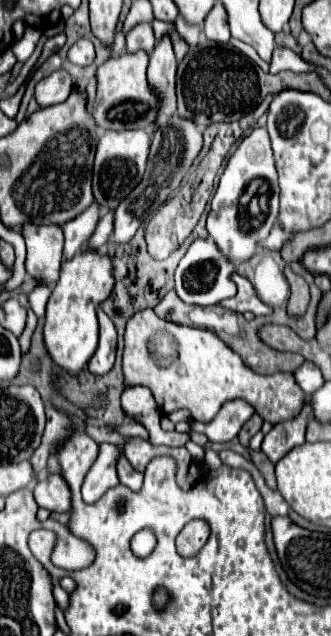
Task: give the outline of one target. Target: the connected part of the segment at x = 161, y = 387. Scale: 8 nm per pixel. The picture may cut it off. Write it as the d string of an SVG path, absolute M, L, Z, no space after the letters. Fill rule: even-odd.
M146 308L138 311L128 321L124 339L126 339L126 345L124 345L124 379L126 379L126 385L128 387L130 385L146 385L154 393L154 399L156 399L162 413L172 413L176 409L188 409L196 421L210 423L216 417L216 413L220 411L220 407L226 401L234 401L234 399L248 401L256 409L256 413L264 421L270 421L270 423L282 423L282 421L294 419L302 411L302 405L304 405L302 401L306 399L306 393L300 389L300 385L296 383L292 373L272 373L272 375L254 373L248 365L244 365L240 355L236 351L232 351L214 331L194 329L194 327L164 321L154 313L154 309Z

